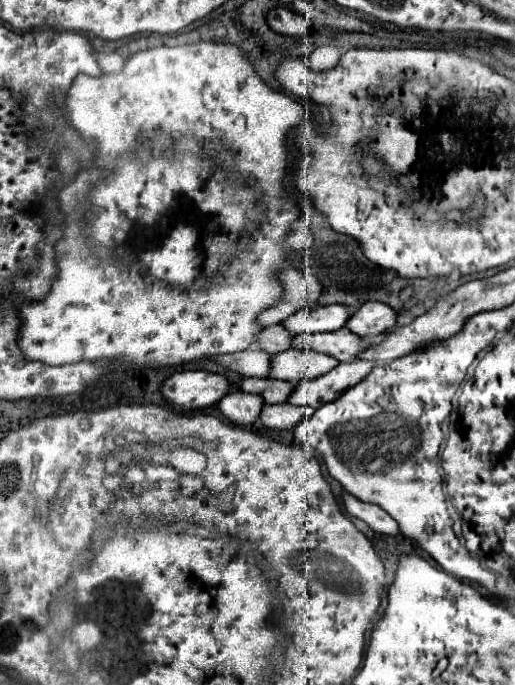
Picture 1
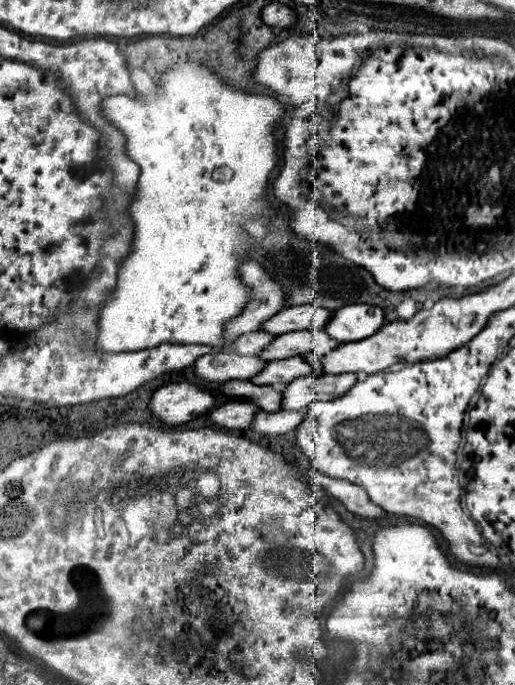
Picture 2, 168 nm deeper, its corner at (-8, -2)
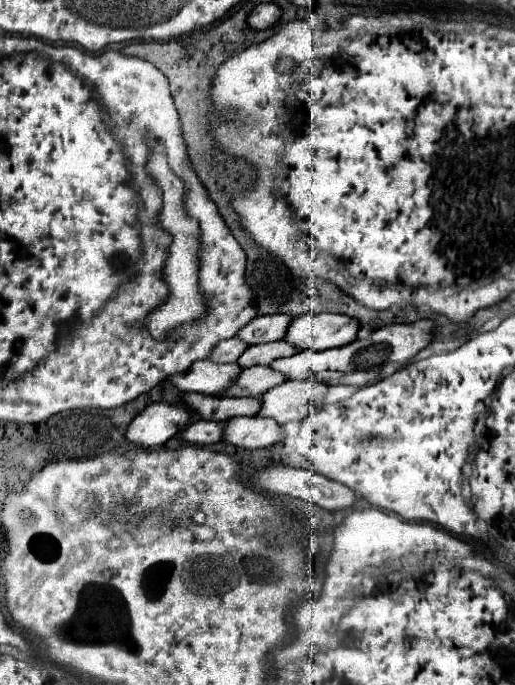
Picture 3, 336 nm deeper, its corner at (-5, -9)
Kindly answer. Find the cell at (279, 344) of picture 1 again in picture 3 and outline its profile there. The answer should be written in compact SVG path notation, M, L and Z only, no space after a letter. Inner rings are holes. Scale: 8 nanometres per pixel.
M231 338L231 340L223 340L221 344L217 344L217 348L211 354L211 360L215 362L237 362L239 356L247 350L247 342L243 342L241 338Z

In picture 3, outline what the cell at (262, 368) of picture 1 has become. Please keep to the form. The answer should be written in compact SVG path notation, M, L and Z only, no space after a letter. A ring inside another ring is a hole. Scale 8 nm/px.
M197 360L189 366L189 370L175 374L169 380L183 392L201 392L217 396L225 392L239 374L239 364L217 364L213 360Z

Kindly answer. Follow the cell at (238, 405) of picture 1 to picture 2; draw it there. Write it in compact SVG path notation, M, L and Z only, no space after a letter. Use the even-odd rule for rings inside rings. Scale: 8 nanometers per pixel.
M234 399L212 409L208 415L208 421L226 431L244 431L250 427L256 413L258 409L252 403Z

